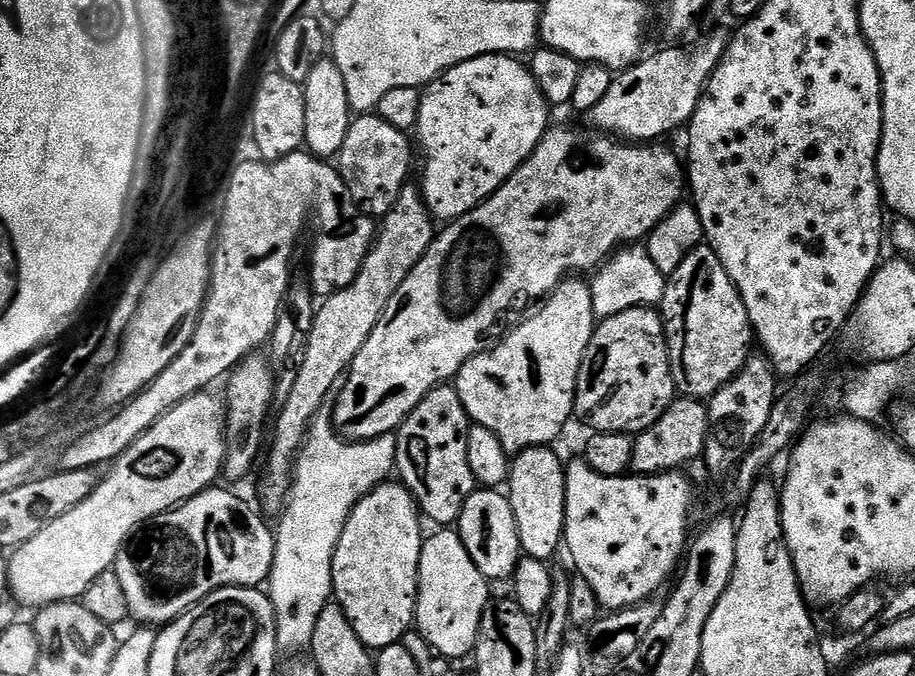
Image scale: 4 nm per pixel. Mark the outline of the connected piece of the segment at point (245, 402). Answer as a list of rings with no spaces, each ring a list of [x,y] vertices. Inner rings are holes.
[[[253,354],[227,377],[228,396],[226,395],[226,415],[224,418],[224,455],[223,479],[240,480],[252,468],[260,446],[260,435],[265,435],[264,419],[272,408],[272,369],[267,359]]]

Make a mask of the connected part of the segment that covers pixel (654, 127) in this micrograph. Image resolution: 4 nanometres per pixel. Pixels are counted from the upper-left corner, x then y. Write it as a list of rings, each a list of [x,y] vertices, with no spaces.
[[[716,32],[713,36],[708,36],[705,40],[700,40],[692,49],[688,48],[664,48],[661,52],[645,55],[636,61],[630,68],[623,69],[613,79],[602,100],[590,111],[592,118],[591,127],[605,134],[611,134],[624,142],[656,142],[660,136],[668,136],[671,132],[676,132],[685,127],[691,120],[694,110],[704,93],[704,87],[714,74],[722,54],[726,50],[729,33]]]

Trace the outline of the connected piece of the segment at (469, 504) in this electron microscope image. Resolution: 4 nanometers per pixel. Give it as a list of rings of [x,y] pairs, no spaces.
[[[477,490],[466,498],[458,521],[458,531],[474,566],[482,570],[488,581],[511,581],[518,562],[522,559],[522,549],[518,538],[518,526],[514,522],[514,510],[507,495],[500,490]]]

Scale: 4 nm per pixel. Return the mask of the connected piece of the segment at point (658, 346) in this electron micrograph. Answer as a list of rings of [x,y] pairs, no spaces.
[[[655,307],[624,310],[597,323],[578,370],[574,405],[575,415],[581,416],[593,433],[645,432],[677,399],[664,325],[664,317]]]

